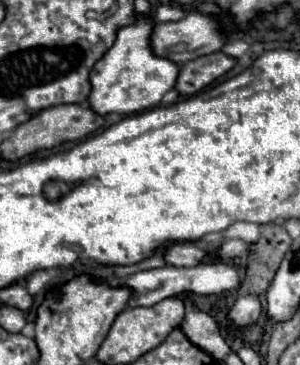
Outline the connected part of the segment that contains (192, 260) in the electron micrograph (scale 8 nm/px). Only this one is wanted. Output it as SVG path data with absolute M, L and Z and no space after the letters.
M176 243L166 251L166 263L174 267L194 267L200 265L206 257L208 251L192 245L192 243Z

